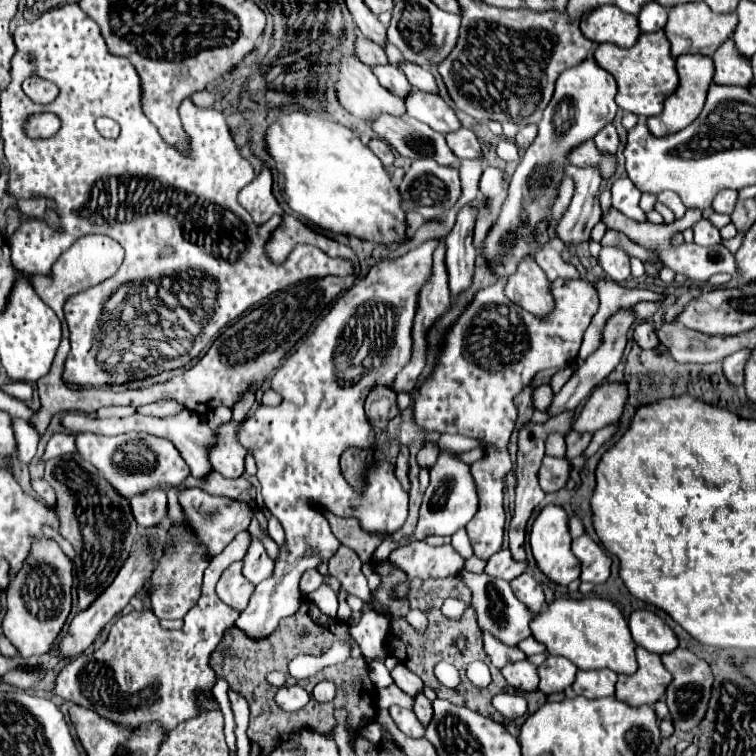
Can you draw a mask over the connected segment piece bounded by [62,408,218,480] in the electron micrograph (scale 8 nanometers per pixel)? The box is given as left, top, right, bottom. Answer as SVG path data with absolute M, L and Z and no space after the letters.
M182 410L178 416L170 416L170 418L152 418L152 416L128 416L128 418L96 418L96 416L88 416L88 414L66 414L62 424L66 428L70 428L74 434L76 432L94 432L94 434L104 434L104 436L118 436L118 434L126 434L126 432L148 432L154 436L162 436L162 438L170 438L174 442L174 446L180 450L182 458L186 460L186 464L192 470L192 476L202 480L206 478L206 474L212 472L210 466L210 446L214 446L212 442L218 442L218 434L216 430L212 430L208 424L200 424L198 422L198 414L194 414L192 410Z

